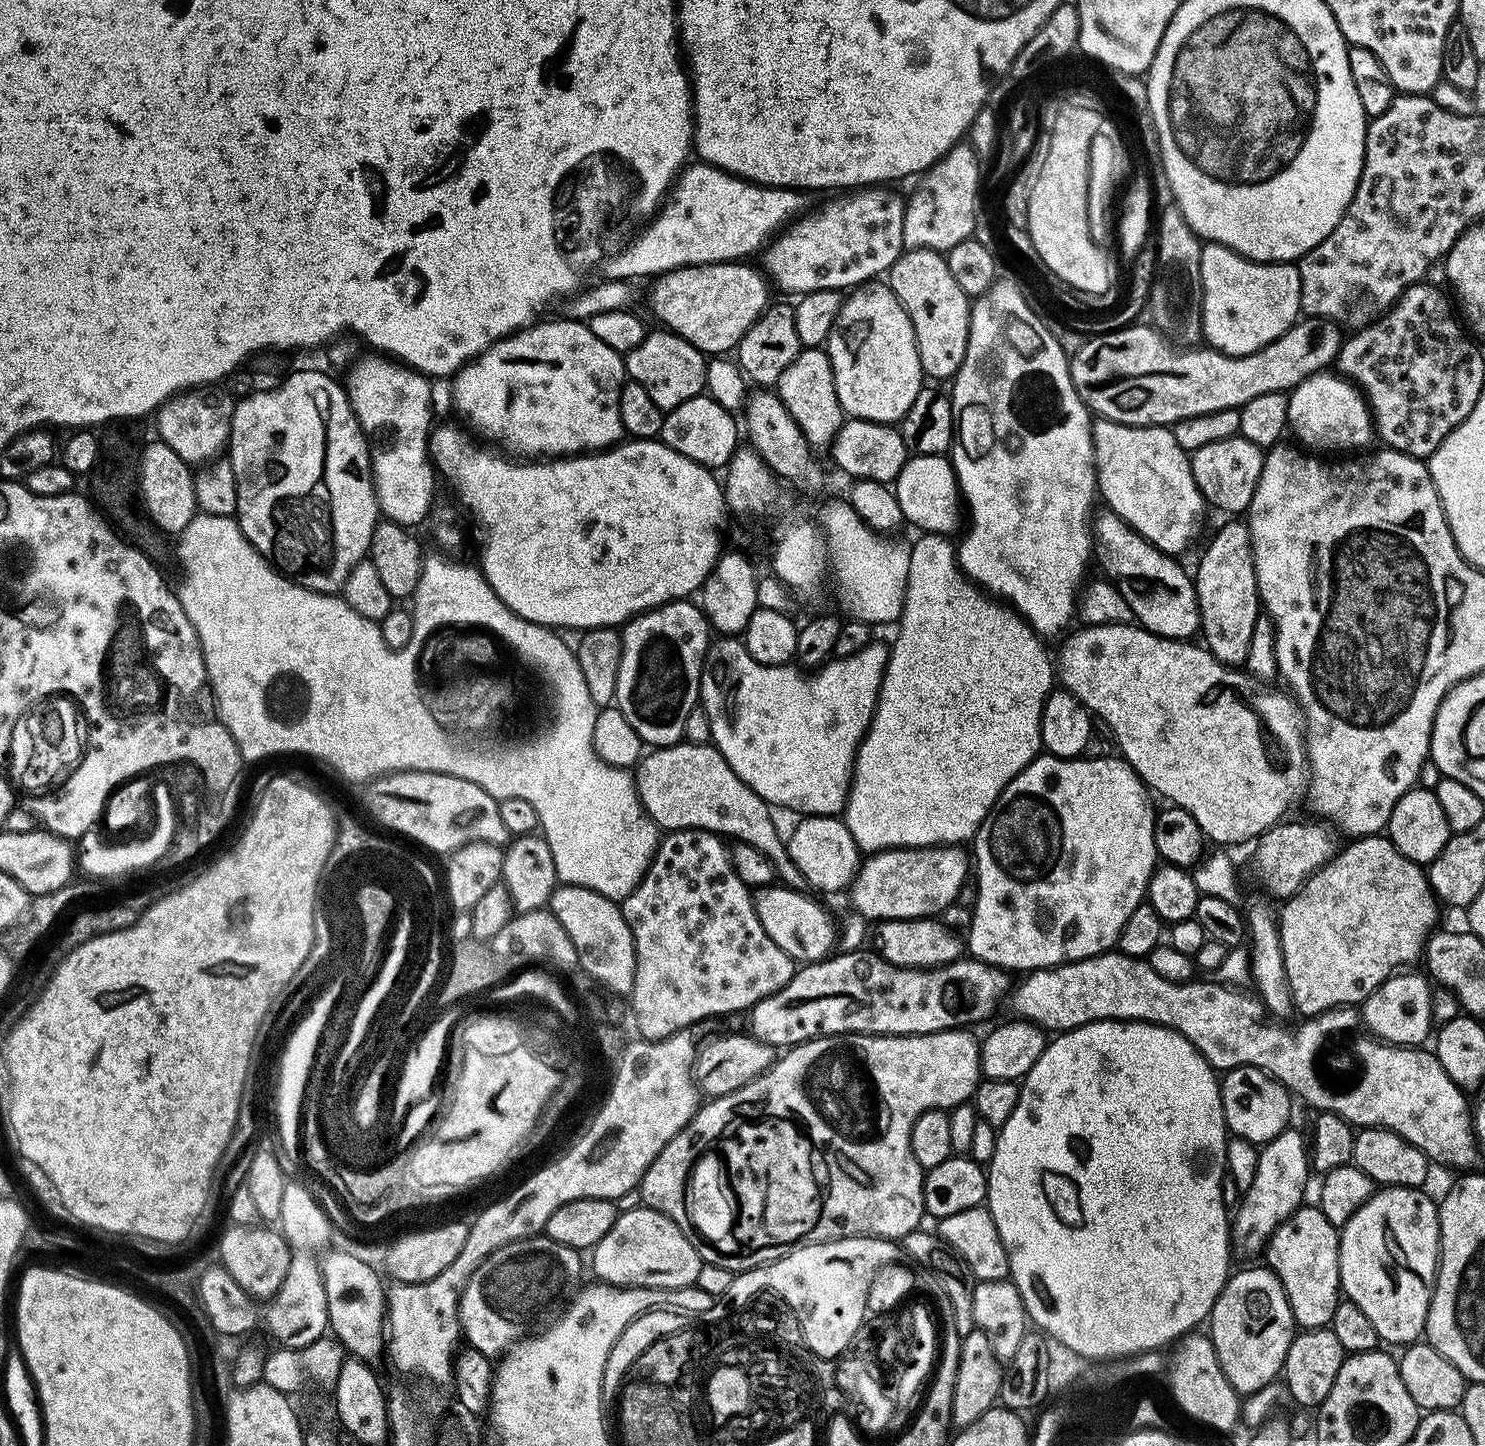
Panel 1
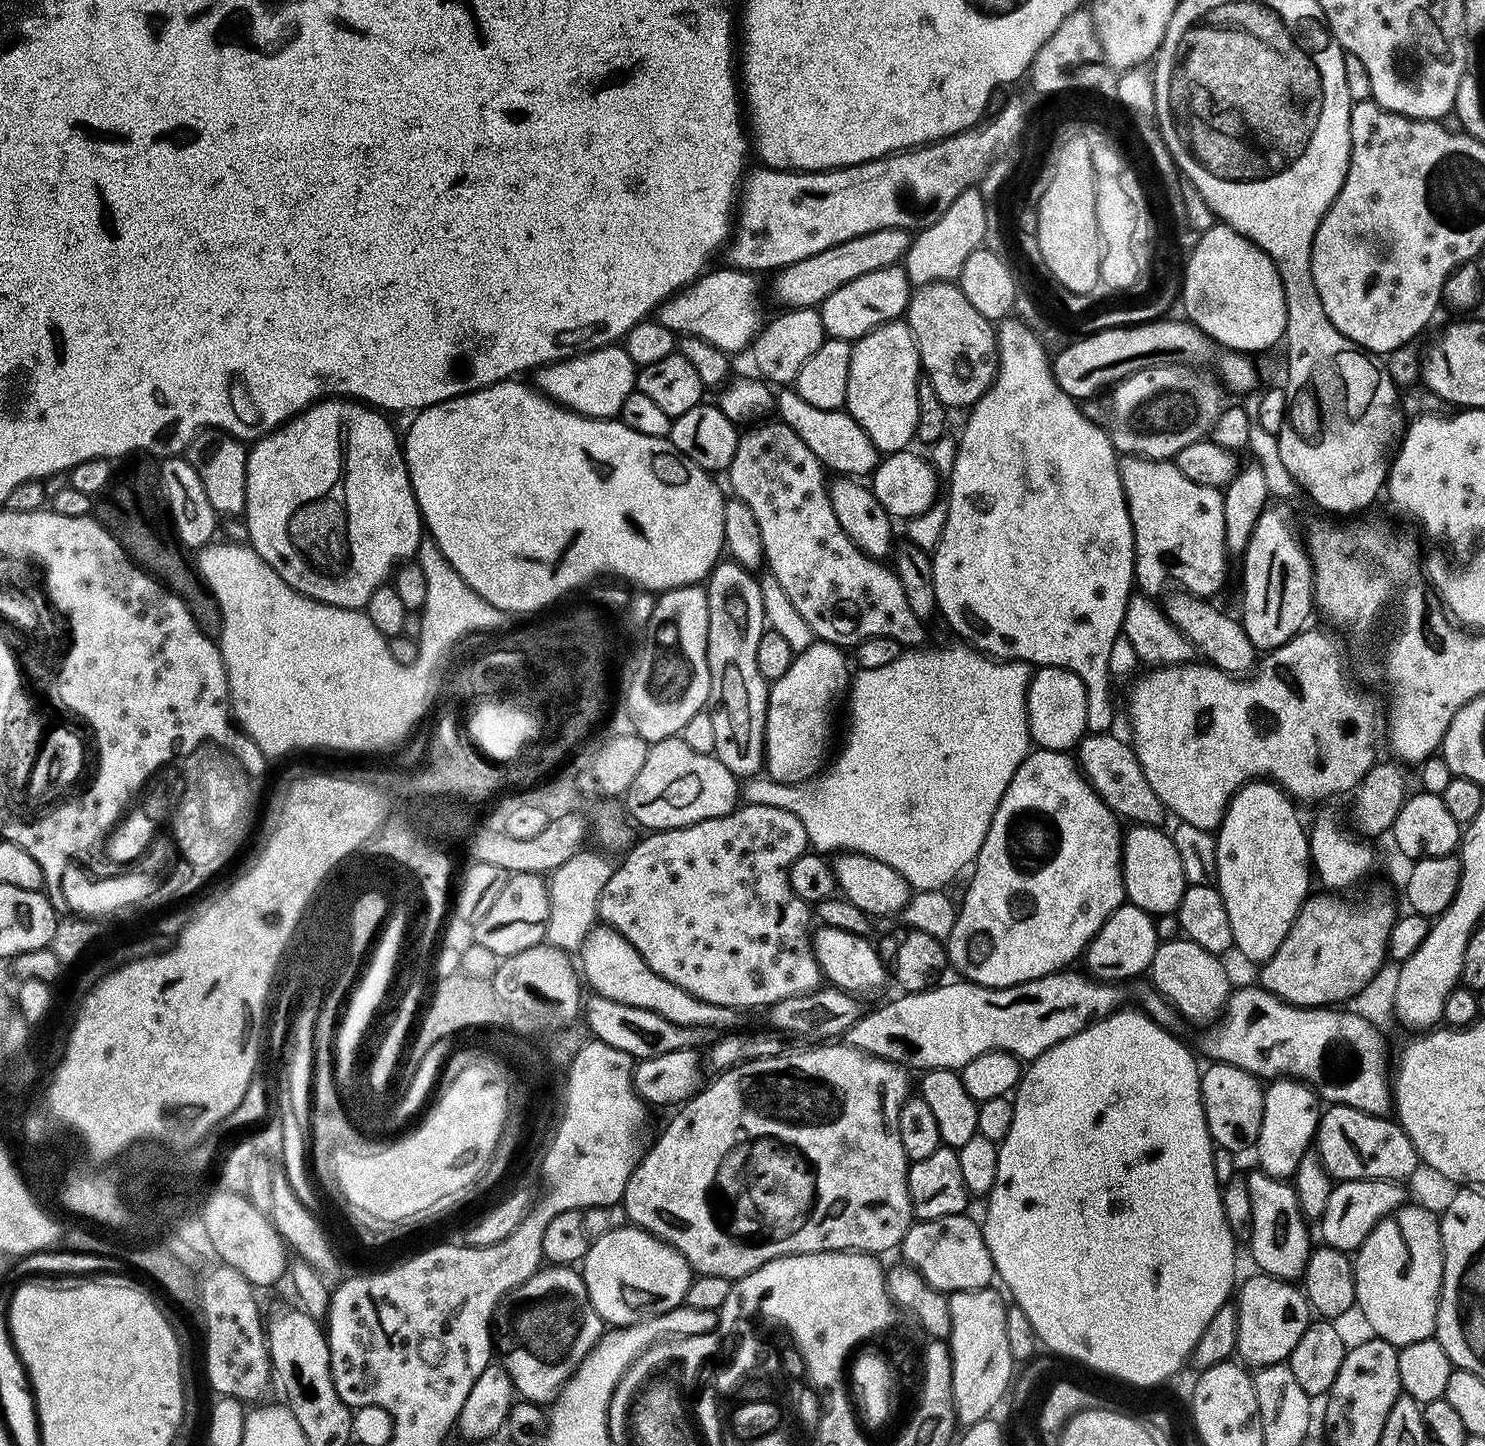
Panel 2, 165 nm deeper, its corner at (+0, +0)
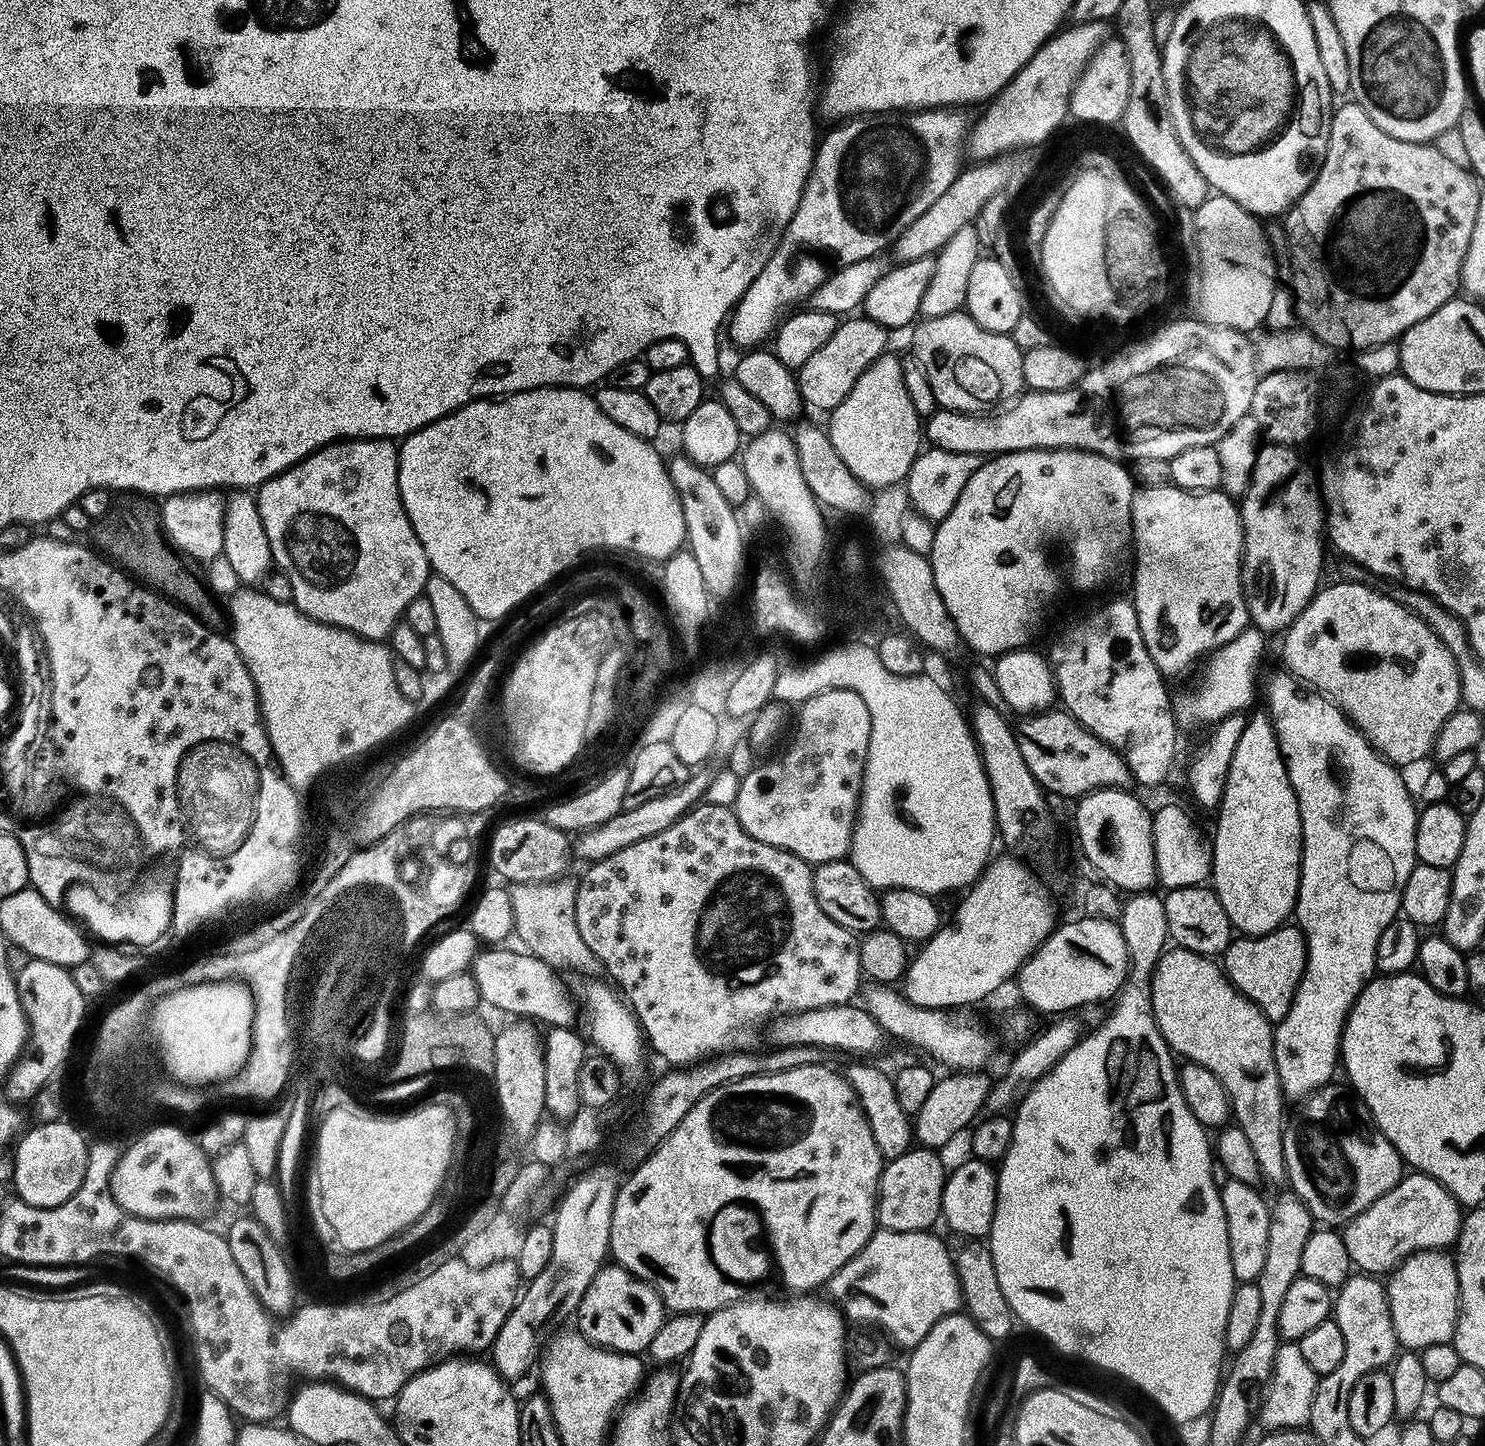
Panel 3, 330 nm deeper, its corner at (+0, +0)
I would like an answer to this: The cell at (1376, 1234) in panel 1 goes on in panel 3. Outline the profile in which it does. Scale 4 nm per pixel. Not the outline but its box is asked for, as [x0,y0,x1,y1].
[1386,1250,1460,1350]

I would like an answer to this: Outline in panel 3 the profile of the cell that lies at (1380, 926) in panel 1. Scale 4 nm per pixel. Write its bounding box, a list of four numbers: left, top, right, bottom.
[1222,926,1308,1022]

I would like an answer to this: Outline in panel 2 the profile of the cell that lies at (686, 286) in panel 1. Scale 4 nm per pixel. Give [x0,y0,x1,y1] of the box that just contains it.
[771,228,909,310]

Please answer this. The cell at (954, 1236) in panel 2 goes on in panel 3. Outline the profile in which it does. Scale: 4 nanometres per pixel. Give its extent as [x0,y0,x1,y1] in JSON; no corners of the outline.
[828,1230,962,1350]

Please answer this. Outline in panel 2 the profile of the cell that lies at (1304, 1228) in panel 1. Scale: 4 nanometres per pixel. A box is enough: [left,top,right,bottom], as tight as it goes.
[1246,1170,1314,1282]

